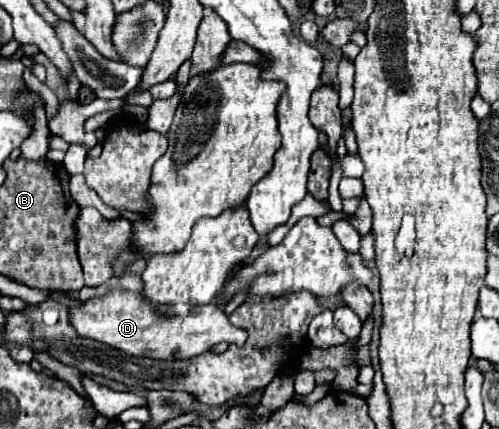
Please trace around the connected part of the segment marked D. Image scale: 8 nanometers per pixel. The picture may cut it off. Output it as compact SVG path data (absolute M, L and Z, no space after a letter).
M108 291L102 297L84 301L80 309L70 311L70 321L76 333L90 337L94 341L106 343L136 357L152 359L188 359L210 351L214 345L226 341L234 345L244 345L248 333L228 321L228 315L216 303L200 305L196 313L186 313L184 317L160 317L144 305L144 297L134 291Z

